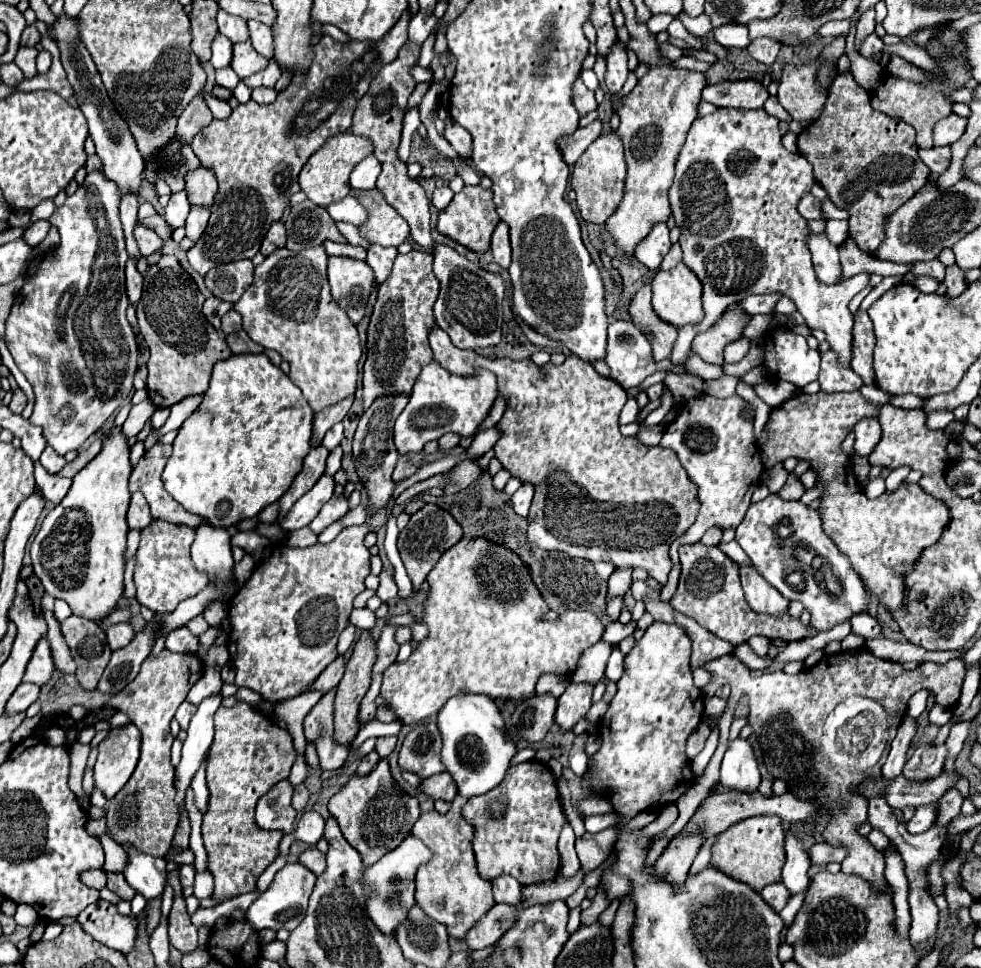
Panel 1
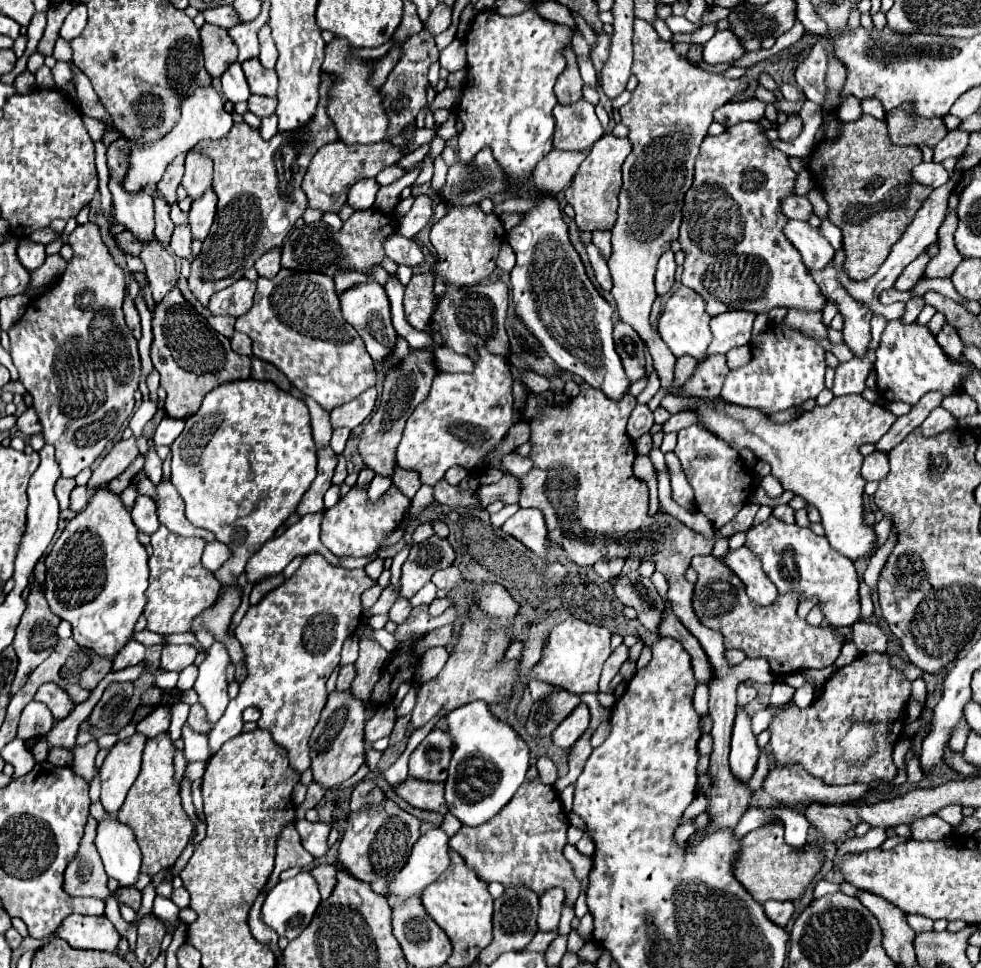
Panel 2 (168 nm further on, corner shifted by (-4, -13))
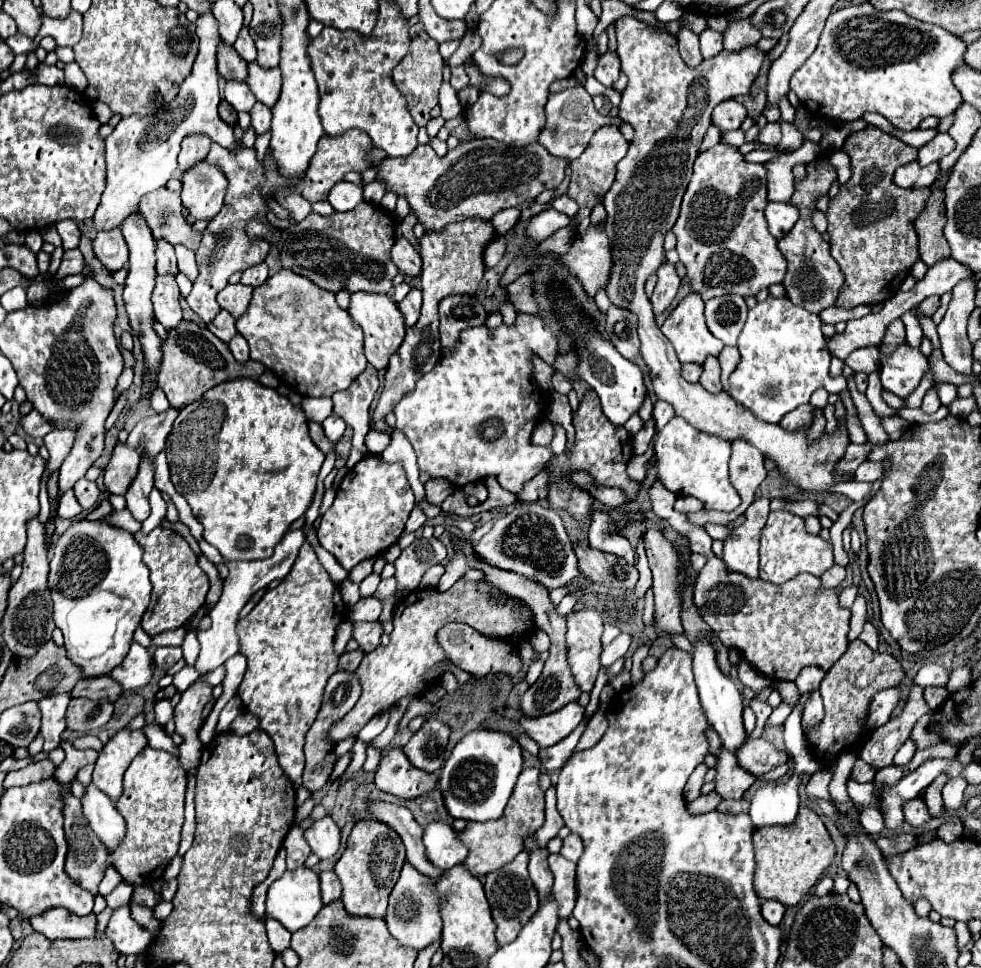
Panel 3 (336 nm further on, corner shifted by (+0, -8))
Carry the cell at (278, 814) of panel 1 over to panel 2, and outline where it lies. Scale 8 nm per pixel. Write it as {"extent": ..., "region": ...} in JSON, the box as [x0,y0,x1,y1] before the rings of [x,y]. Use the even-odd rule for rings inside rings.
{"extent":[268,824,314,888],"region":[[[290,824],[288,828],[284,828],[284,832],[278,836],[278,852],[276,852],[276,868],[272,872],[272,878],[268,880],[268,888],[272,888],[278,882],[278,876],[282,870],[292,868],[292,866],[308,866],[310,862],[314,862],[314,856],[310,852],[306,852],[300,846],[300,836],[296,832],[296,826]]]}

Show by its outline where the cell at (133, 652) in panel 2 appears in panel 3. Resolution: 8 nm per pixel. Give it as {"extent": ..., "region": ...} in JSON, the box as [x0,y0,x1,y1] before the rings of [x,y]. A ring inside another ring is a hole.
{"extent":[110,643,153,692],"region":[[[132,643],[122,665],[114,667],[110,677],[116,679],[125,691],[134,692],[150,682],[153,674],[150,663],[152,663],[152,656],[148,653],[148,649],[138,643]]]}

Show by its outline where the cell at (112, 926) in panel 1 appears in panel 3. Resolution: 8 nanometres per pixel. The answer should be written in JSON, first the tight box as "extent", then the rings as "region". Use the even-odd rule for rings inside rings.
{"extent":[32,909,96,939],"region":[[[50,909],[40,917],[32,917],[34,931],[48,939],[96,939],[96,913],[78,917],[66,909]]]}

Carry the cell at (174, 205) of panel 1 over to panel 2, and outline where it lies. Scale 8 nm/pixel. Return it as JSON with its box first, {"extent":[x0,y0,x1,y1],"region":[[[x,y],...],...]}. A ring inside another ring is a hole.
{"extent":[170,226,192,262],"region":[[[176,226],[174,234],[172,234],[172,242],[170,242],[170,250],[182,258],[192,262],[192,250],[190,250],[190,242],[192,242],[192,234],[190,234],[190,226]]]}

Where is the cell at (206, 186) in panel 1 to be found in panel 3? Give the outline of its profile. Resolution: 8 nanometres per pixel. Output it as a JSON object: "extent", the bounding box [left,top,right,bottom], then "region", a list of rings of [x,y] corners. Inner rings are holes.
{"extent":[178,135,210,173],"region":[[[190,135],[182,141],[182,151],[178,155],[178,171],[184,173],[186,169],[192,169],[198,165],[198,161],[204,161],[210,151],[210,137],[206,135]]]}

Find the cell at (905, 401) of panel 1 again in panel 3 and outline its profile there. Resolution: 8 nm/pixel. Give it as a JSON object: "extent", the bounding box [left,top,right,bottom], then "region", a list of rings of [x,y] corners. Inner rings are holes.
{"extent":[938,385,958,405],"region":[[[940,385],[938,387],[938,397],[940,397],[942,405],[950,405],[954,399],[958,399],[956,385]]]}

